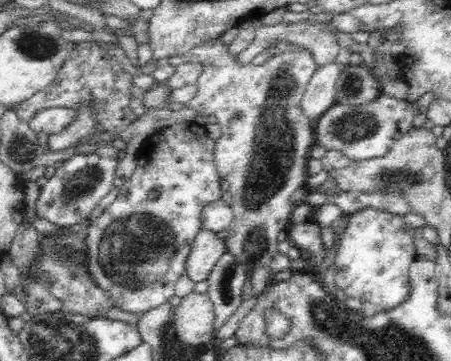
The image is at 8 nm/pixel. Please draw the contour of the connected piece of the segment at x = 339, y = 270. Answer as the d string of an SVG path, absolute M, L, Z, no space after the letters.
M363 207L348 213L349 221L340 235L339 249L334 264L334 281L347 295L361 301L370 300L378 307L391 307L399 303L407 293L407 272L417 255L415 233L423 233L423 227L413 227L403 215L384 209Z

